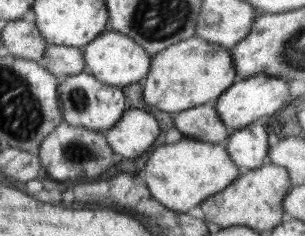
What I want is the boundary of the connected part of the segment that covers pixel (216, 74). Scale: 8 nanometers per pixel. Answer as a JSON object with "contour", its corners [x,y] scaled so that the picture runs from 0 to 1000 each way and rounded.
{"contour":[[[639,148],[508,229],[498,292],[469,347],[469,415],[511,466],[597,475],[708,432],[777,335],[757,203]]]}

